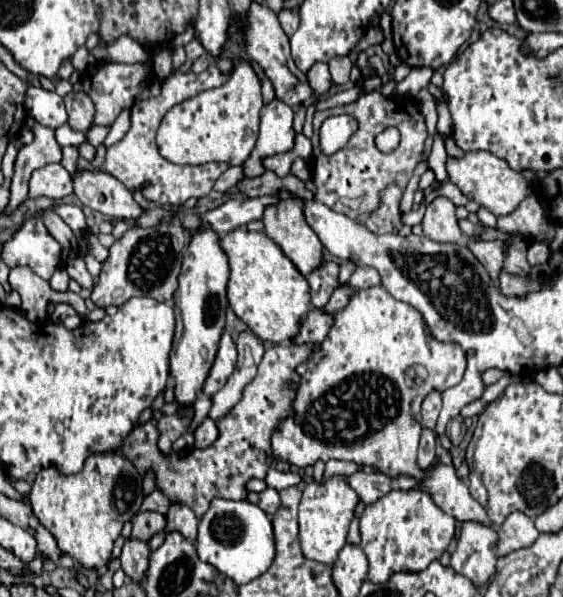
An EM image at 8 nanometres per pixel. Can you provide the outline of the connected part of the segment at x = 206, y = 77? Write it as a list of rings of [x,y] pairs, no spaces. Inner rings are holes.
[[[210,64],[200,74],[174,72],[172,76],[168,76],[162,82],[162,90],[160,90],[158,96],[148,98],[148,100],[140,100],[140,102],[136,102],[130,108],[130,122],[132,122],[132,126],[130,126],[130,130],[126,132],[126,136],[118,144],[108,148],[102,170],[106,170],[110,176],[118,178],[128,190],[132,190],[132,192],[140,190],[146,200],[152,200],[158,206],[166,206],[166,204],[180,206],[192,196],[196,196],[196,198],[206,196],[212,190],[216,178],[228,166],[220,164],[220,162],[210,162],[210,164],[204,164],[204,166],[174,166],[166,158],[160,156],[158,146],[154,144],[154,138],[156,138],[156,130],[158,130],[164,114],[174,104],[180,104],[182,100],[188,100],[188,98],[192,98],[192,96],[196,96],[196,94],[200,94],[204,90],[218,88],[218,86],[226,84],[226,80],[228,80],[228,76],[220,74],[216,64]],[[144,184],[148,184],[148,186],[144,186]]]

